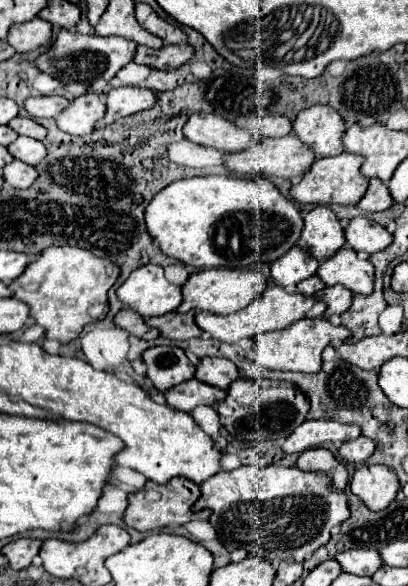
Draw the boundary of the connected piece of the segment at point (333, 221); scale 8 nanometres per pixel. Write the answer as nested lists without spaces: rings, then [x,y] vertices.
[[[316,206],[304,216],[304,230],[298,246],[308,250],[320,262],[334,256],[344,244],[344,228],[328,206]]]

